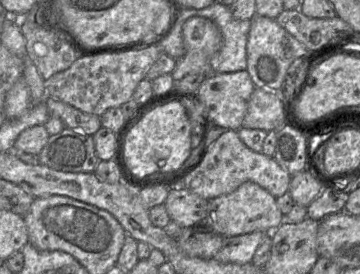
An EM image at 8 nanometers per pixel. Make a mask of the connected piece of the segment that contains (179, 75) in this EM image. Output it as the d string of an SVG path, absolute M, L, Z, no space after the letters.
M194 16L184 23L182 35L185 54L181 58L174 58L177 64L171 74L173 79L180 81L190 73L211 74L211 58L222 46L222 34L219 27L207 18Z

